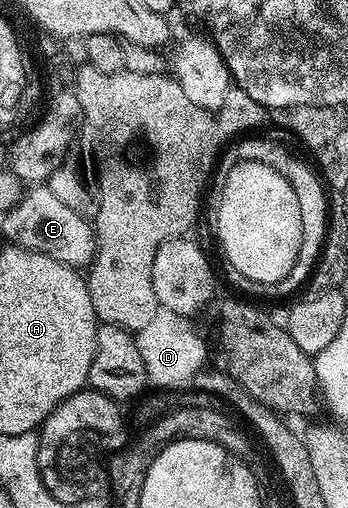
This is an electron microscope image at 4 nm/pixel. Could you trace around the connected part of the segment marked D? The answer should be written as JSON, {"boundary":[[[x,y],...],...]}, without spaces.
{"boundary":[[[160,309],[158,314],[145,324],[135,335],[137,352],[141,356],[141,364],[145,366],[148,383],[153,387],[164,386],[167,390],[179,390],[182,386],[190,387],[195,375],[204,369],[207,358],[207,346],[203,338],[190,326],[188,319],[172,310]]]}

